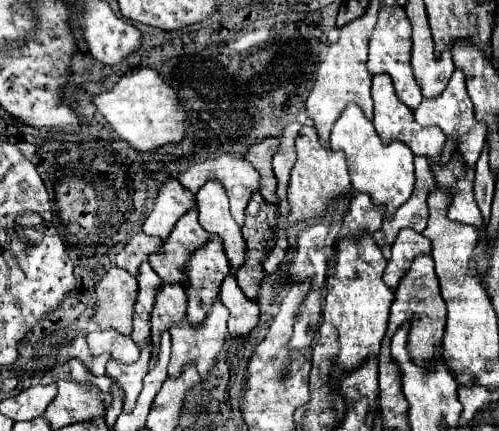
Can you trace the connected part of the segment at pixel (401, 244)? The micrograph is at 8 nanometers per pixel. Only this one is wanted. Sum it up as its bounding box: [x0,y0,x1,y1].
[383,228,431,288]

